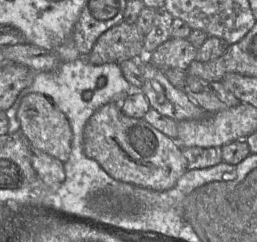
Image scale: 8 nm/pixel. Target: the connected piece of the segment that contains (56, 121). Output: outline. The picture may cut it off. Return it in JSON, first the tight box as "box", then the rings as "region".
{"box":[16,93,72,162],"region":[[[29,93],[20,102],[16,113],[20,132],[31,148],[36,148],[62,162],[71,153],[72,130],[67,117],[41,93]]]}

